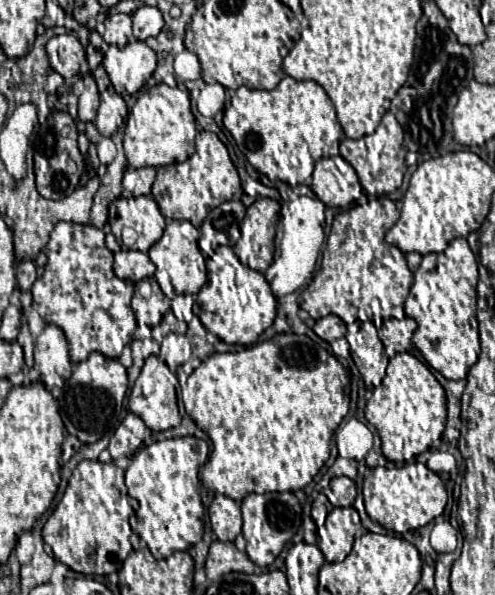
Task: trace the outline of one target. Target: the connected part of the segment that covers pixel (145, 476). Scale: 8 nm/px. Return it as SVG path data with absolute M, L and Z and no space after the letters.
M177 437L157 441L135 453L129 469L125 471L125 485L129 495L139 501L139 509L131 519L131 529L145 541L155 559L165 559L175 551L187 551L203 537L203 505L199 495L199 467L207 461L209 447L197 437Z

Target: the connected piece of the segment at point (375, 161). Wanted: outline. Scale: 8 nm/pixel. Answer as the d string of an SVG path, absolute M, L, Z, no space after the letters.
M385 113L377 131L373 135L361 137L361 139L349 139L341 141L339 146L339 154L347 159L353 169L357 171L364 192L368 195L388 195L391 191L395 191L401 181L403 181L403 173L405 173L405 145L403 145L403 129L399 127L397 119L393 113Z

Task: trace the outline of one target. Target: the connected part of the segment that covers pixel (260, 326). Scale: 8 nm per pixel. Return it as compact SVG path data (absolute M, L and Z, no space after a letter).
M219 247L217 251L213 251L213 255L207 257L207 285L199 291L197 303L201 307L199 319L205 329L231 345L253 345L277 315L277 299L271 293L271 287L267 287L265 275L249 269L247 265L241 265L231 247Z

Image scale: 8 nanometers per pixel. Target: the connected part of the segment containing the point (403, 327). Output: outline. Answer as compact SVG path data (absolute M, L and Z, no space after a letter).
M405 317L402 320L389 318L383 322L379 330L379 337L384 346L384 352L388 358L397 353L405 352L411 346L413 331L417 328L415 320Z

